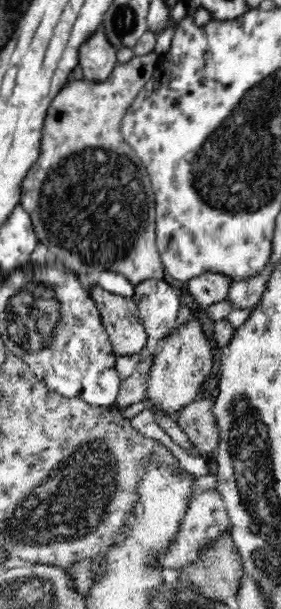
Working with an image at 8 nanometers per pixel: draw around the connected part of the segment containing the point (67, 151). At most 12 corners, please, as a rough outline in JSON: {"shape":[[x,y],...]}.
{"shape":[[159,57],[71,80],[20,203],[94,284],[164,278],[155,193],[123,138]]}

